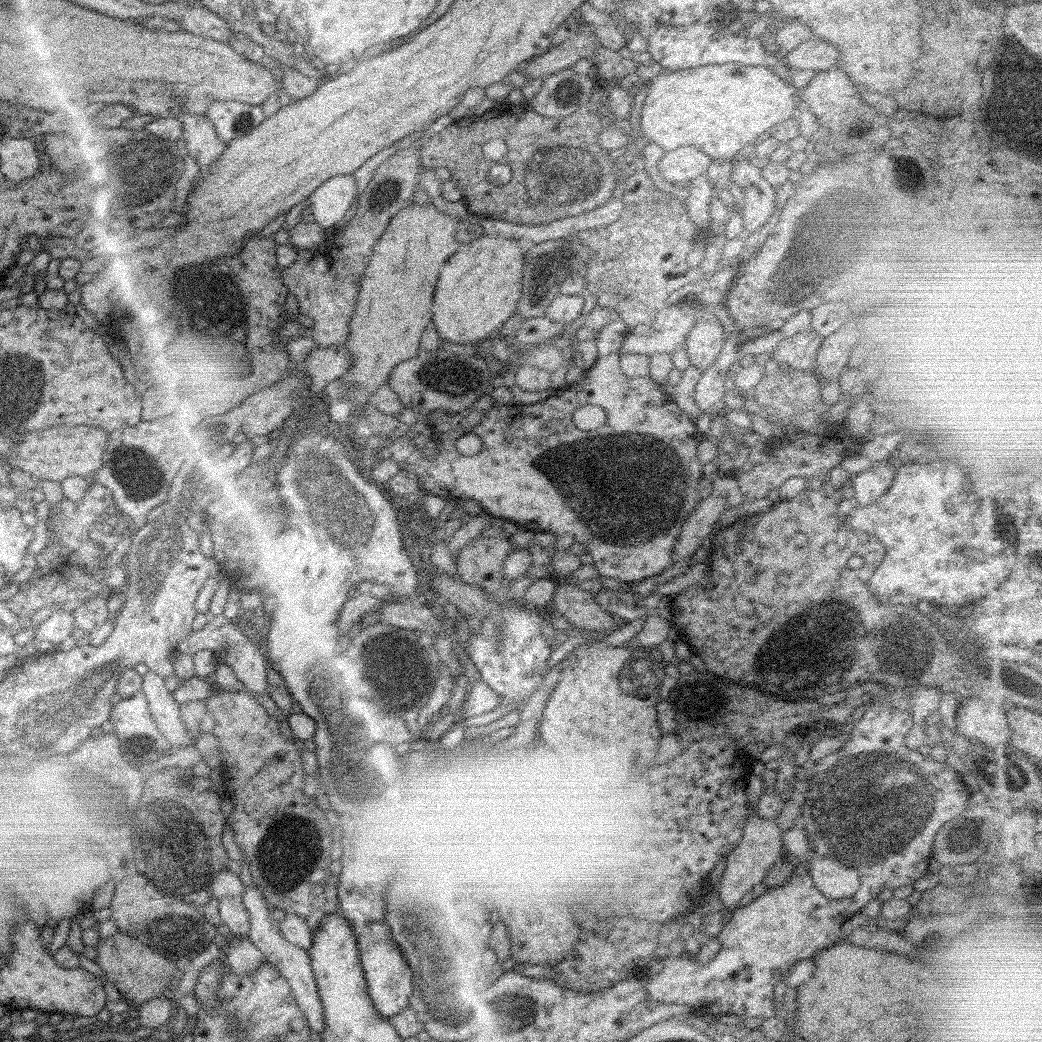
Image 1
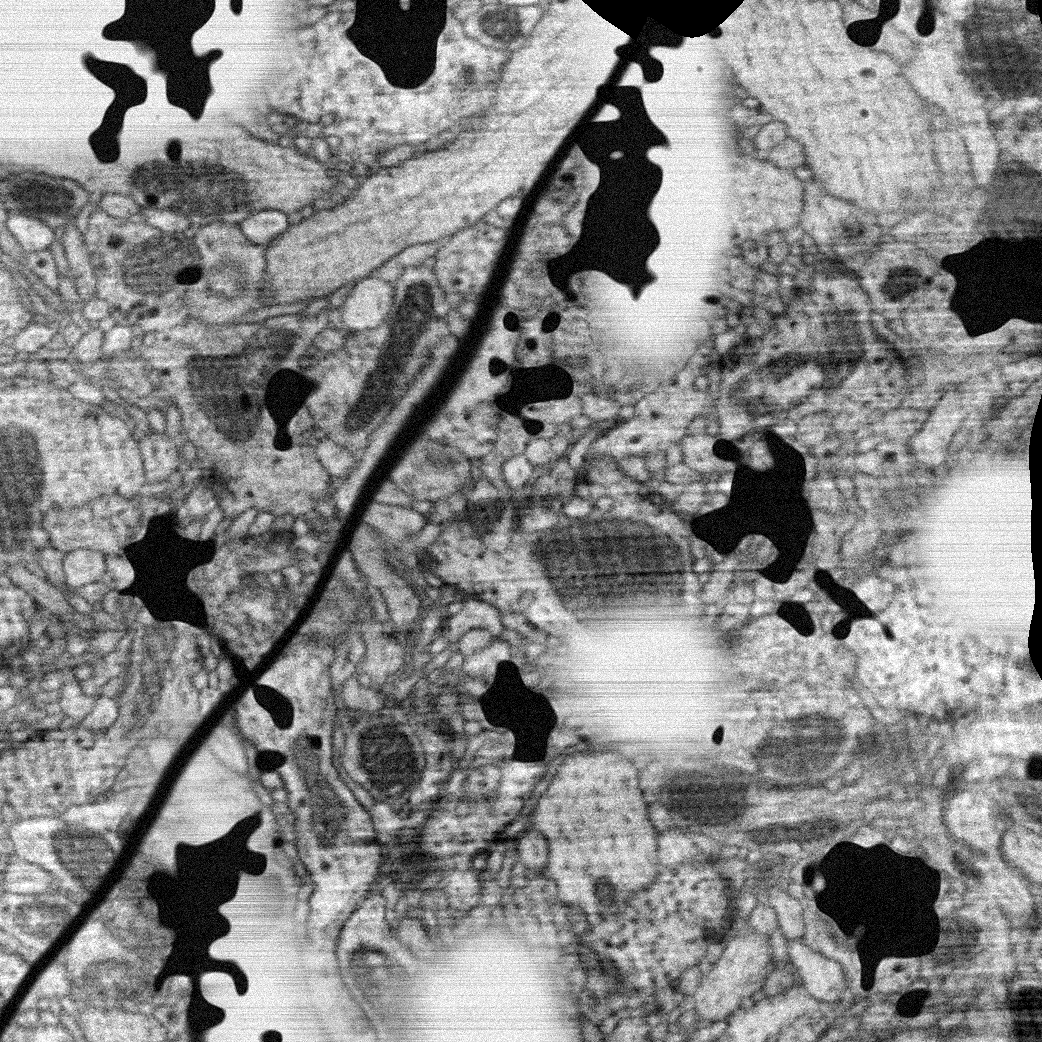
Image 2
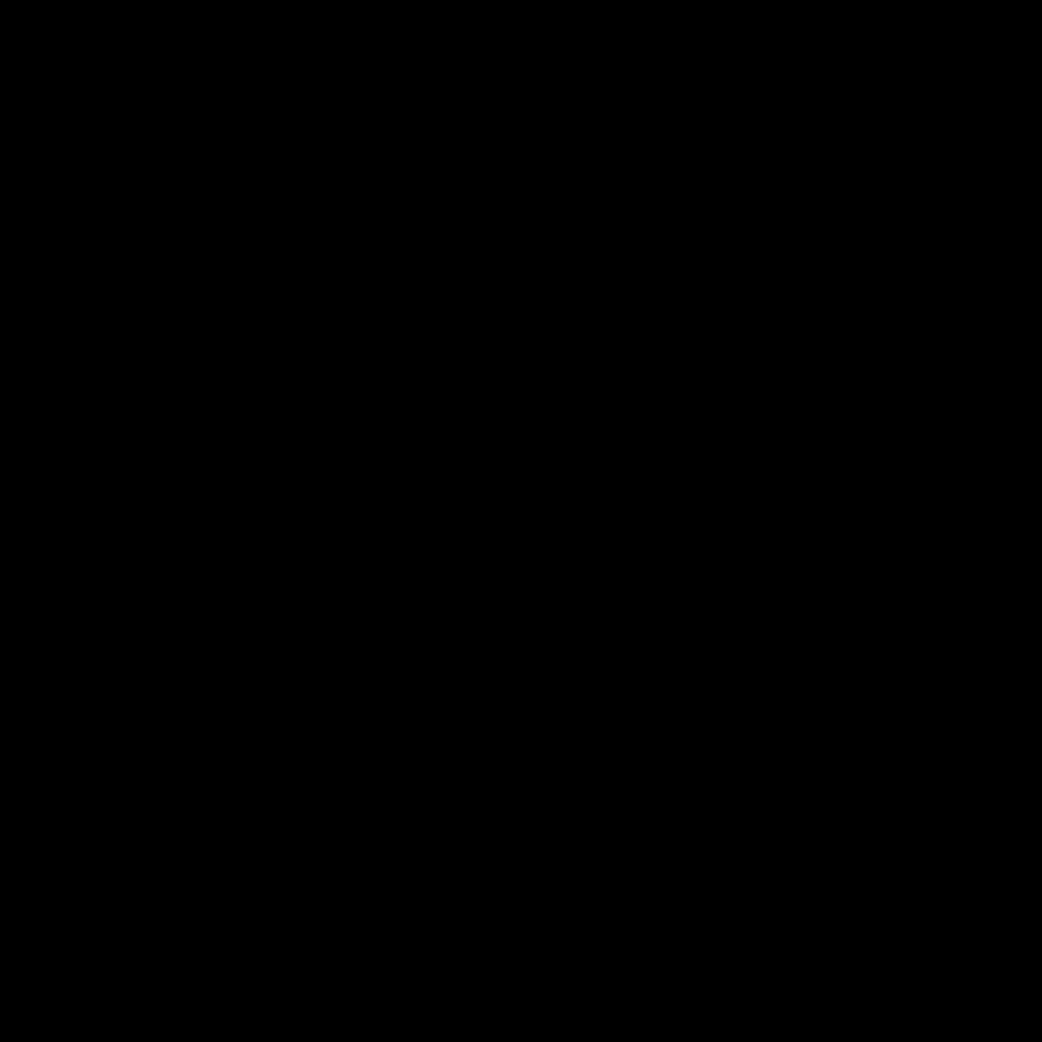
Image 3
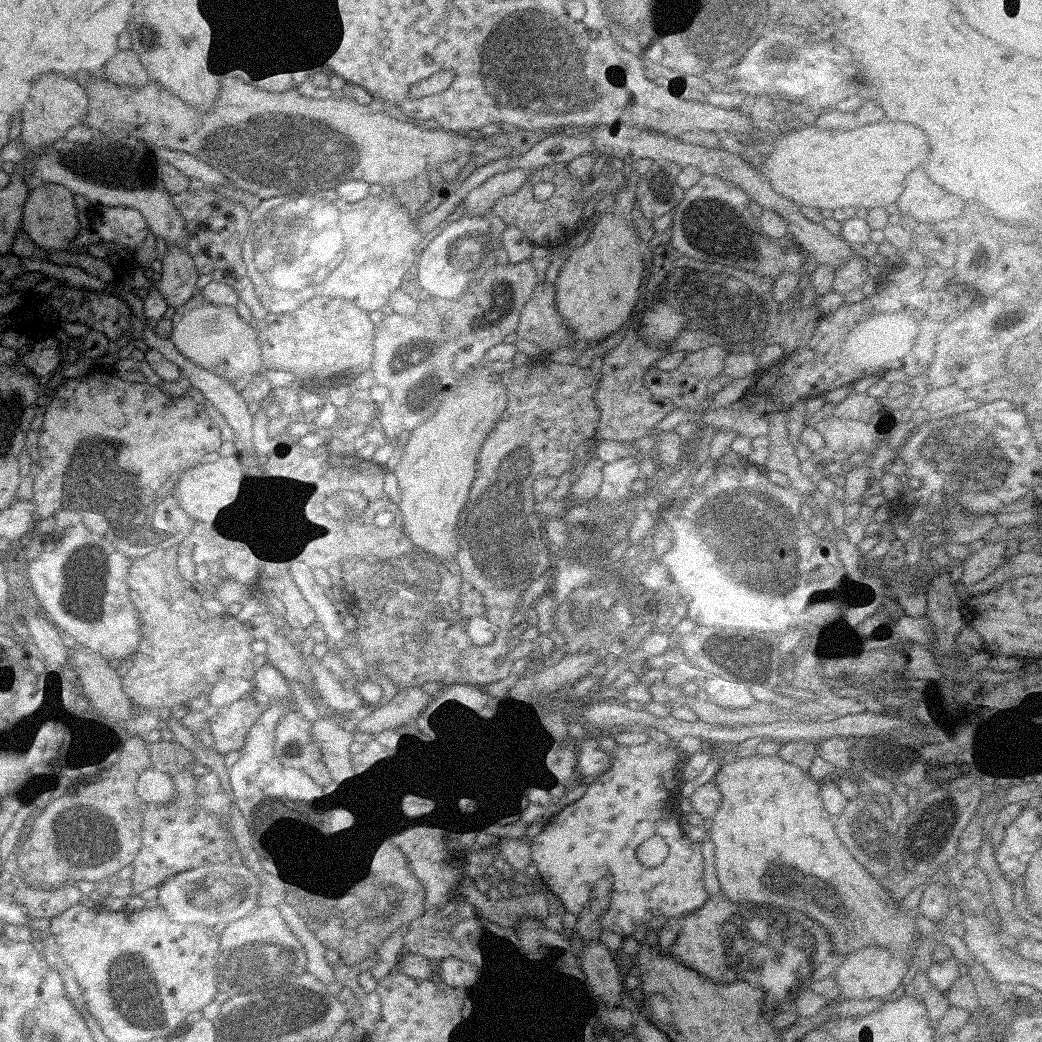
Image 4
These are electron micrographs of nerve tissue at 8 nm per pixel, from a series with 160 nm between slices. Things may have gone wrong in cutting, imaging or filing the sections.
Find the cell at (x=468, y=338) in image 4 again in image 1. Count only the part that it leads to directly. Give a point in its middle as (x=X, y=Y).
(x=331, y=305)

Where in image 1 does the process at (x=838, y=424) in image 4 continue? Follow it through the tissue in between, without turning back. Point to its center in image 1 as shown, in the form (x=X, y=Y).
(x=704, y=342)

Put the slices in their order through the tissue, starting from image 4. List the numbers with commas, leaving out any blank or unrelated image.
4, 2, 1

